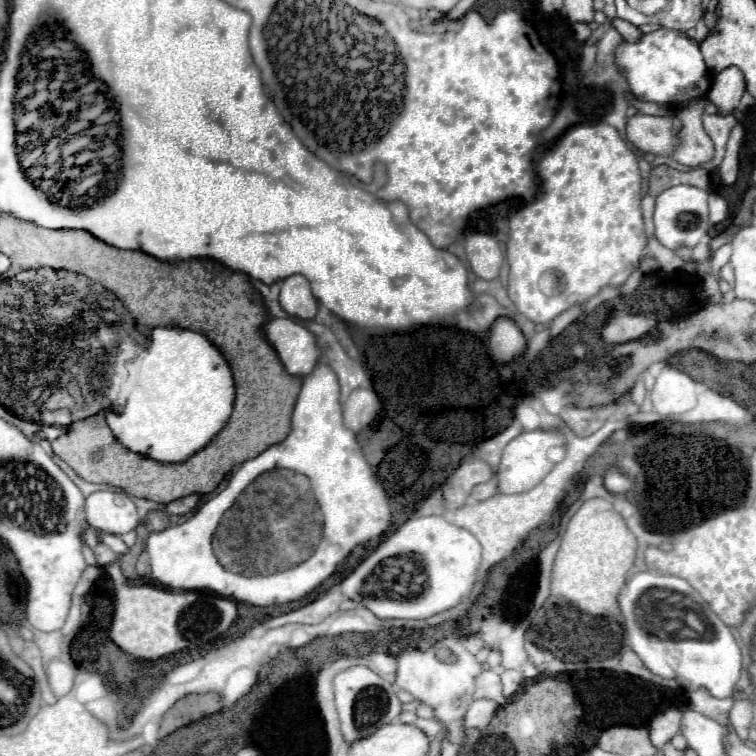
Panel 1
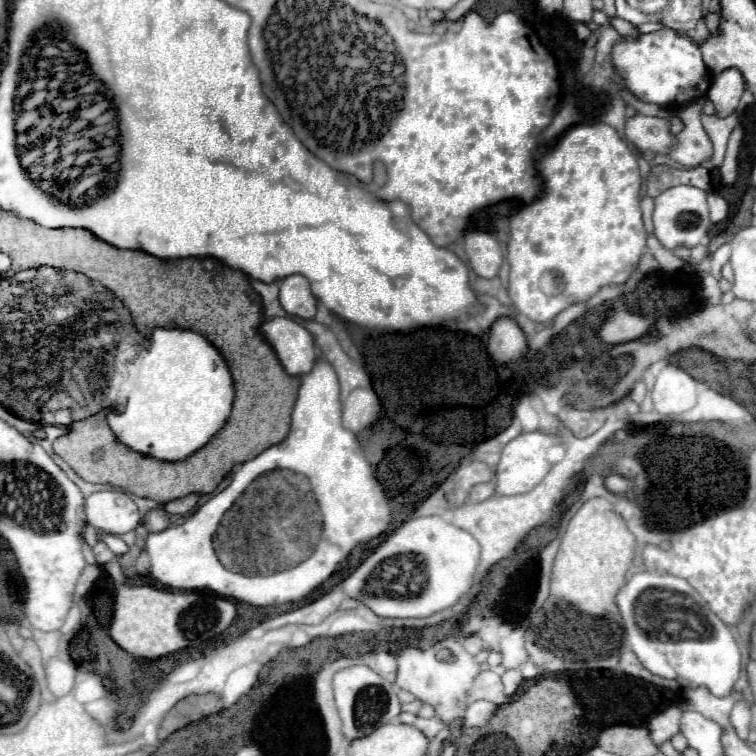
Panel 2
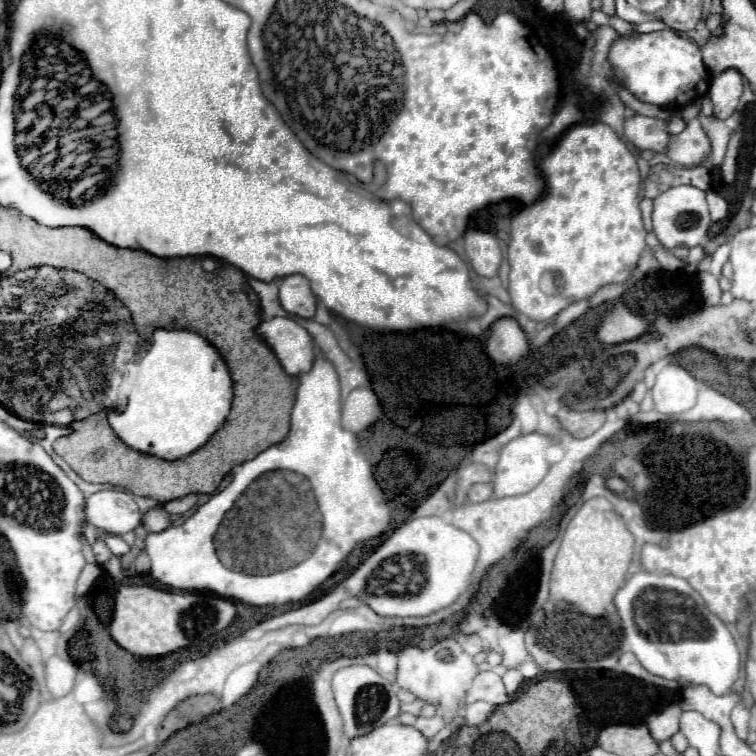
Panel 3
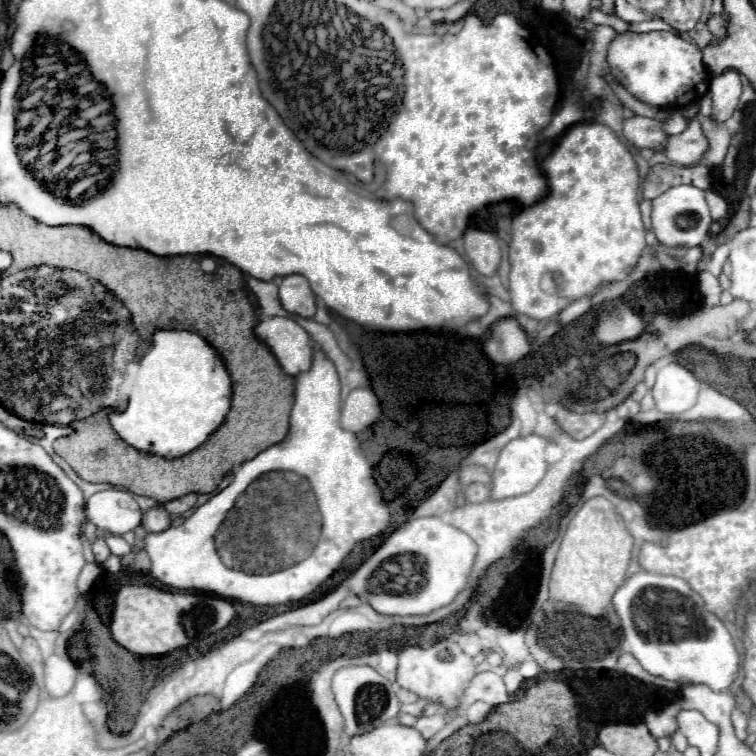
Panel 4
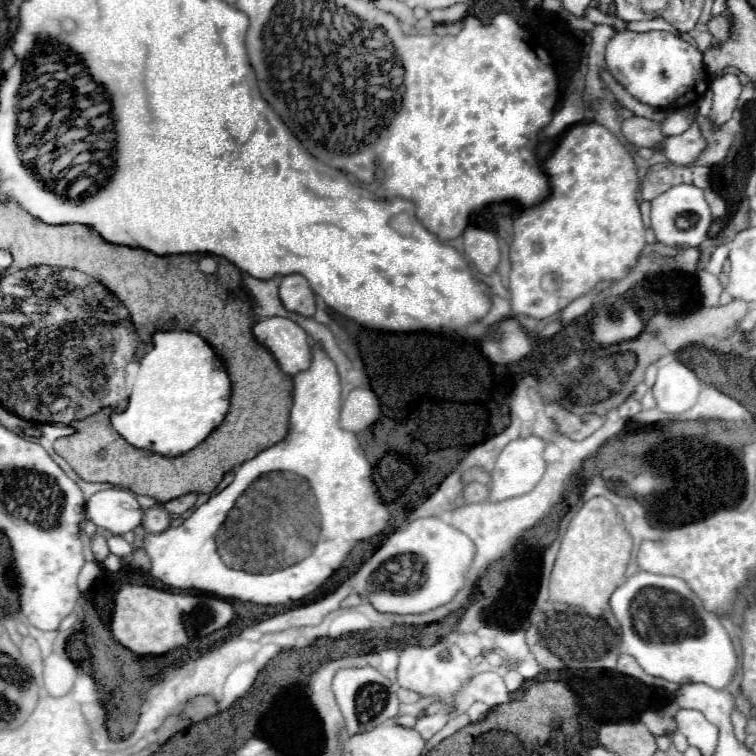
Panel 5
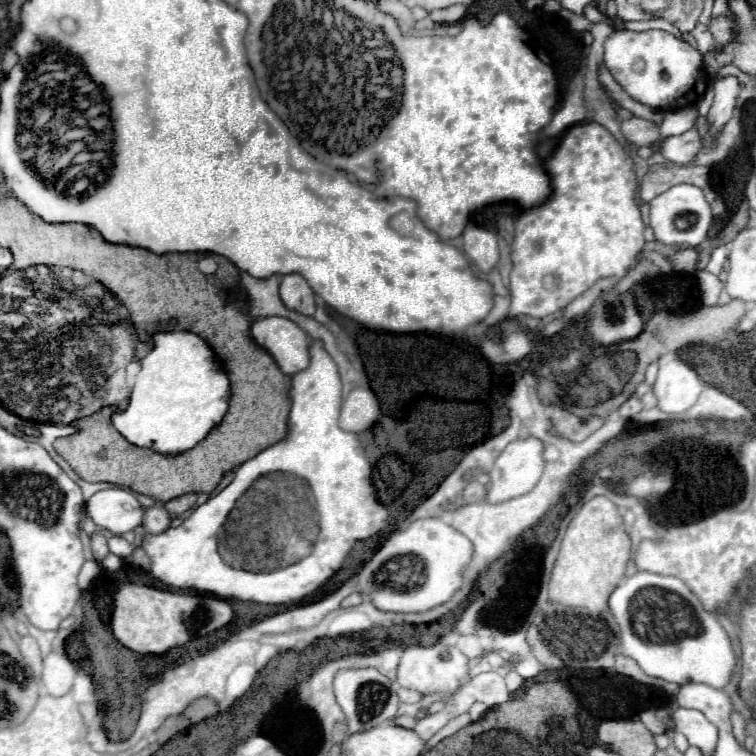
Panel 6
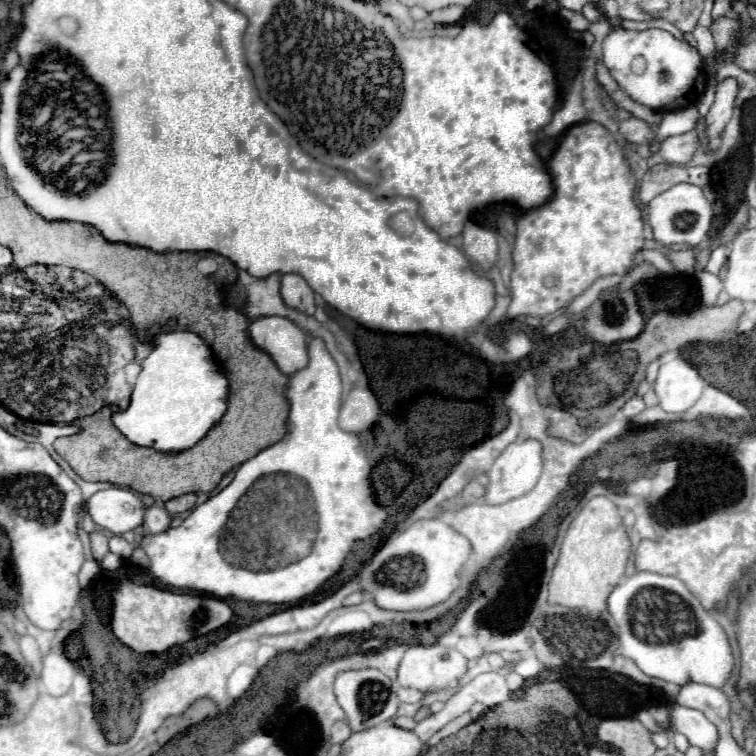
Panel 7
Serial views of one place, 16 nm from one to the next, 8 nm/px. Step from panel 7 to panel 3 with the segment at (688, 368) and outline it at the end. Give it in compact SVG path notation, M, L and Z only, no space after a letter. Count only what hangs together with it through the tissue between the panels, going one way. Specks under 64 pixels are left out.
M672 362L660 370L652 388L656 410L662 414L682 414L696 404L700 388L700 380L696 380L688 370Z

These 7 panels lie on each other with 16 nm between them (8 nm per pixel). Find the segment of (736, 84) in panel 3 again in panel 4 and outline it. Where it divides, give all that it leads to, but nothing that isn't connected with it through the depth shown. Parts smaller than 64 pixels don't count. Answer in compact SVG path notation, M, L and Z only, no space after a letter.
M724 72L712 80L712 114L710 118L716 122L726 122L732 112L736 110L740 92L742 92L742 82L736 72Z

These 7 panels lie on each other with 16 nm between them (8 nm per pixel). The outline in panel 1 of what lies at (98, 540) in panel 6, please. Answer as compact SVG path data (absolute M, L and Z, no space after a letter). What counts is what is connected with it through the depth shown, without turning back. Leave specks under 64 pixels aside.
M98 542L98 544L96 544L94 554L96 554L98 566L106 566L106 564L110 564L112 560L116 560L116 558L118 558L118 556L116 556L116 554L106 546L106 544L102 544L102 542Z

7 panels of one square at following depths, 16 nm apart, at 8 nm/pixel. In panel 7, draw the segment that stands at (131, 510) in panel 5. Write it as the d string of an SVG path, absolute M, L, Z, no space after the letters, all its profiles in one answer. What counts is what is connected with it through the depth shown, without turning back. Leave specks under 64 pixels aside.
M112 486L96 492L86 502L86 510L100 528L112 534L124 534L142 526L146 506L132 488Z

